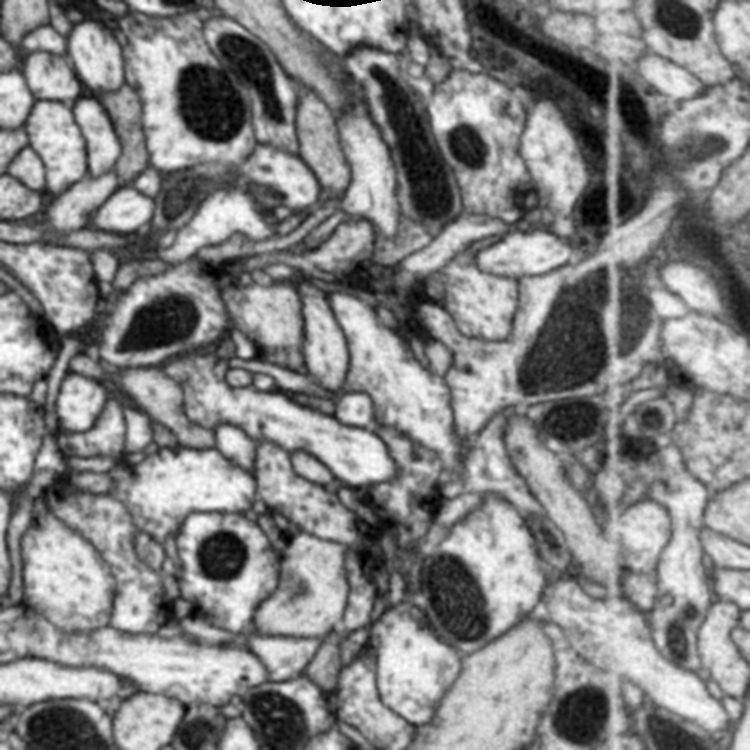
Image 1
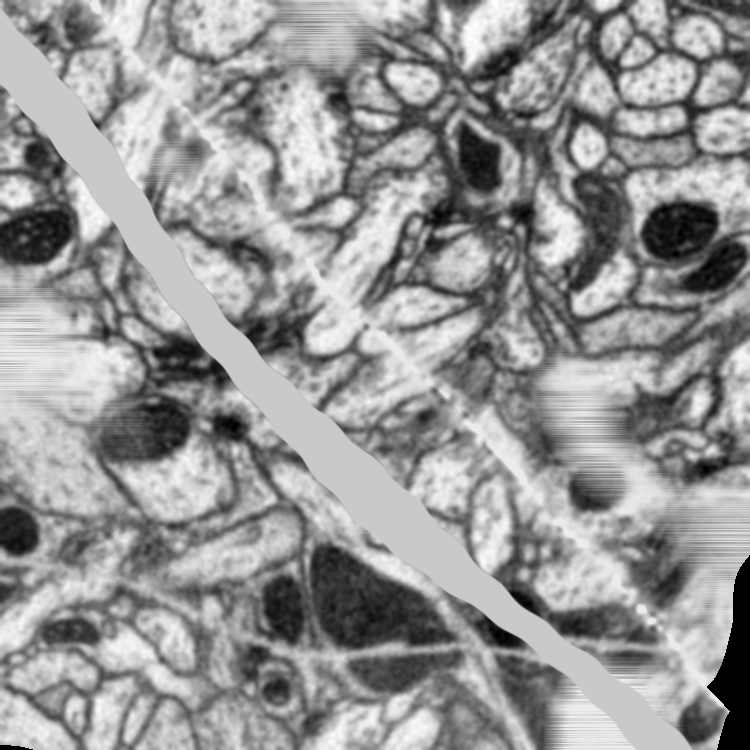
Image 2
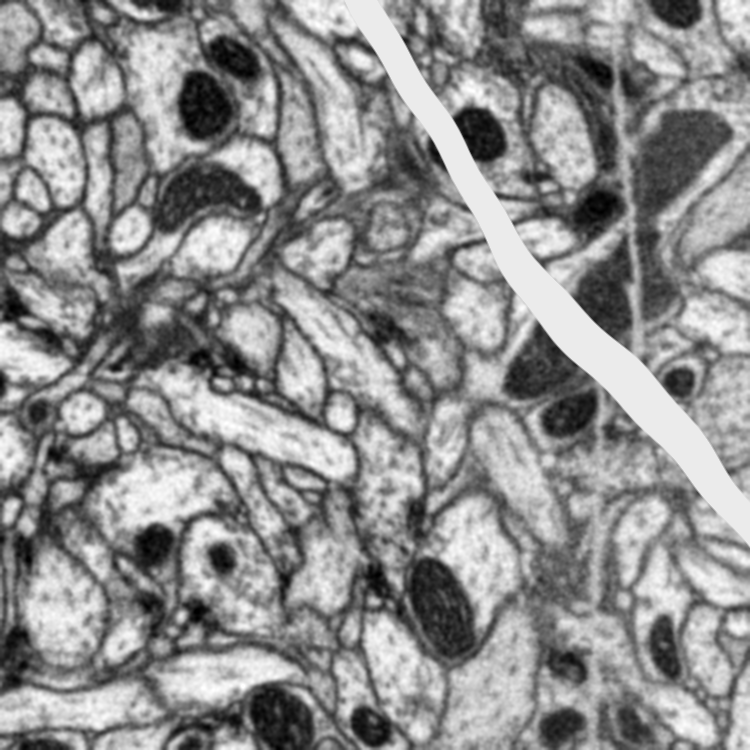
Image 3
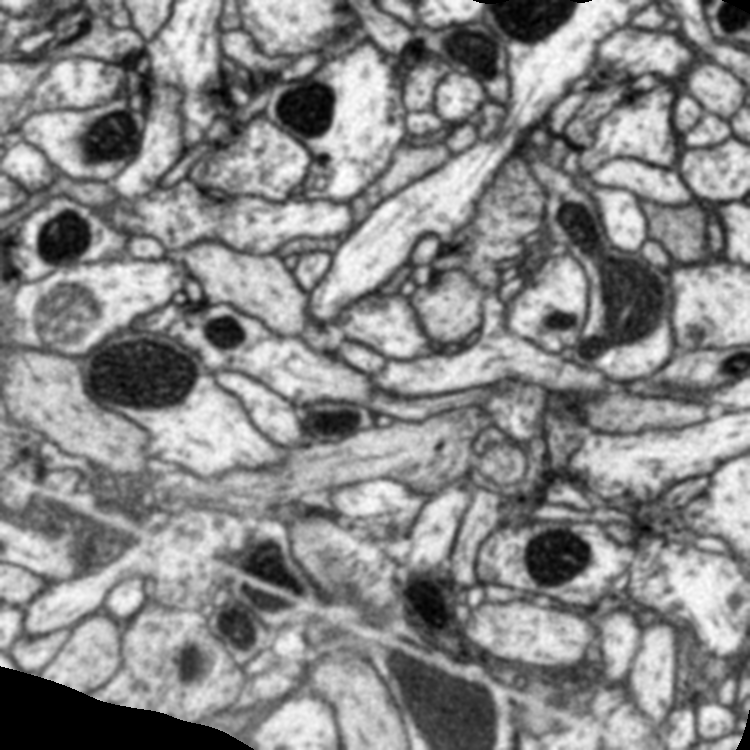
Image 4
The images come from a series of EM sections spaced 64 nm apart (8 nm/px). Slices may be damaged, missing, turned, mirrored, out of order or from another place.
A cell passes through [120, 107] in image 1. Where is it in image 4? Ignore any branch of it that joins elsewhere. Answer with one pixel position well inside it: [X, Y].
[681, 231]

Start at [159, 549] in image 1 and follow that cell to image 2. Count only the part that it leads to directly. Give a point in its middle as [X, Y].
[237, 95]

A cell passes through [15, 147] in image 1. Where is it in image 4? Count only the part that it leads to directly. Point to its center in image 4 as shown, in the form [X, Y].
[719, 93]

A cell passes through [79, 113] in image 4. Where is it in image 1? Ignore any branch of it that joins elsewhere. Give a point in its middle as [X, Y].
[284, 716]

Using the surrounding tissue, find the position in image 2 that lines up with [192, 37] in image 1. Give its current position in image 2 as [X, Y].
[743, 223]

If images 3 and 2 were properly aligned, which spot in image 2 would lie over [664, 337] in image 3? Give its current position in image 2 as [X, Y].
[335, 683]

